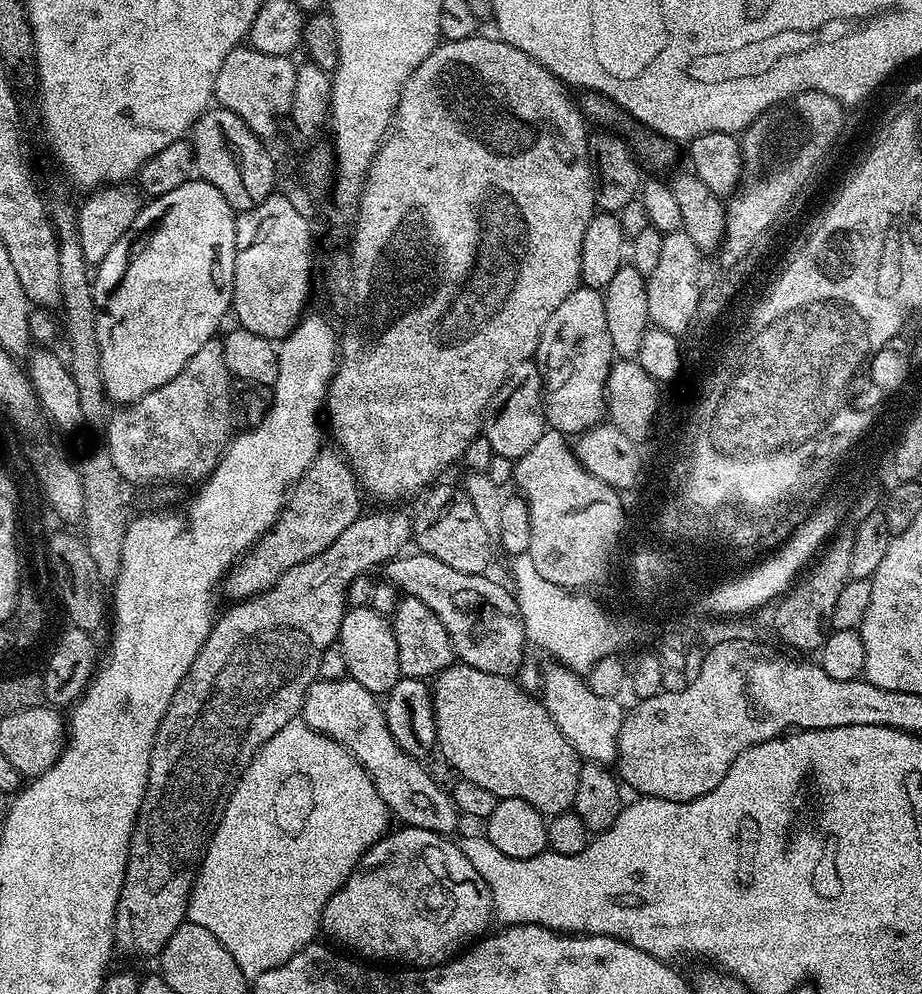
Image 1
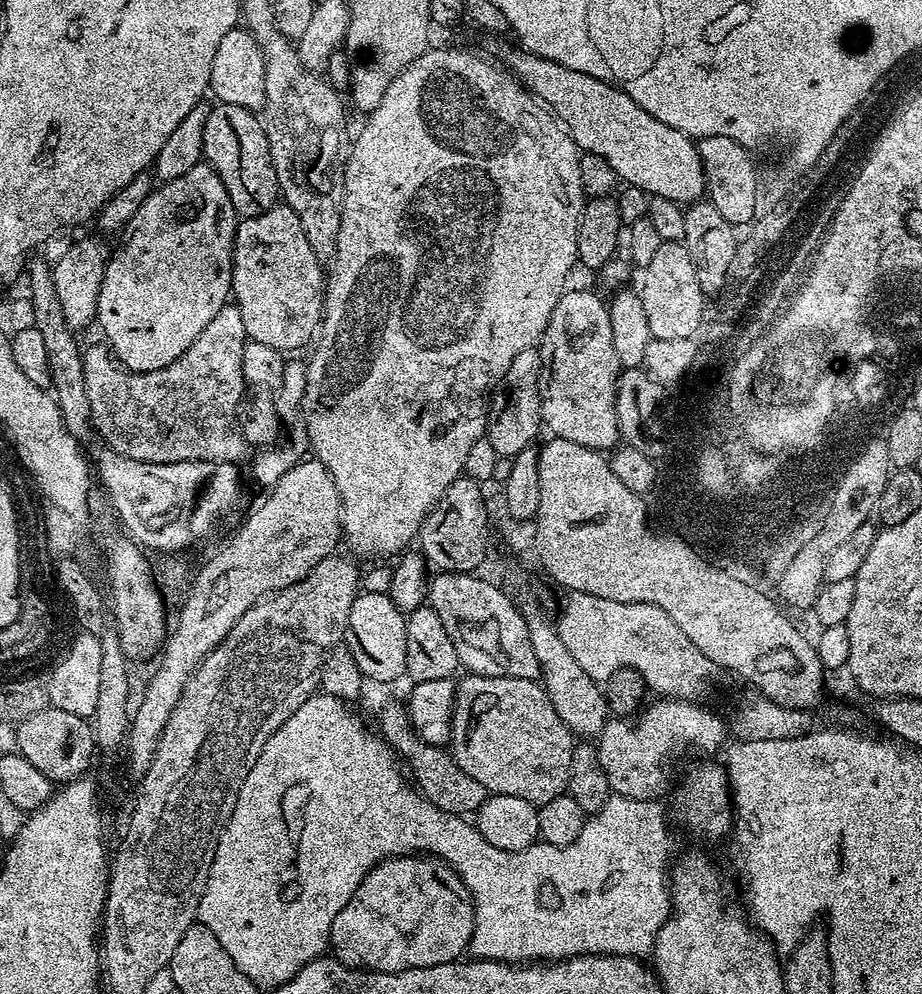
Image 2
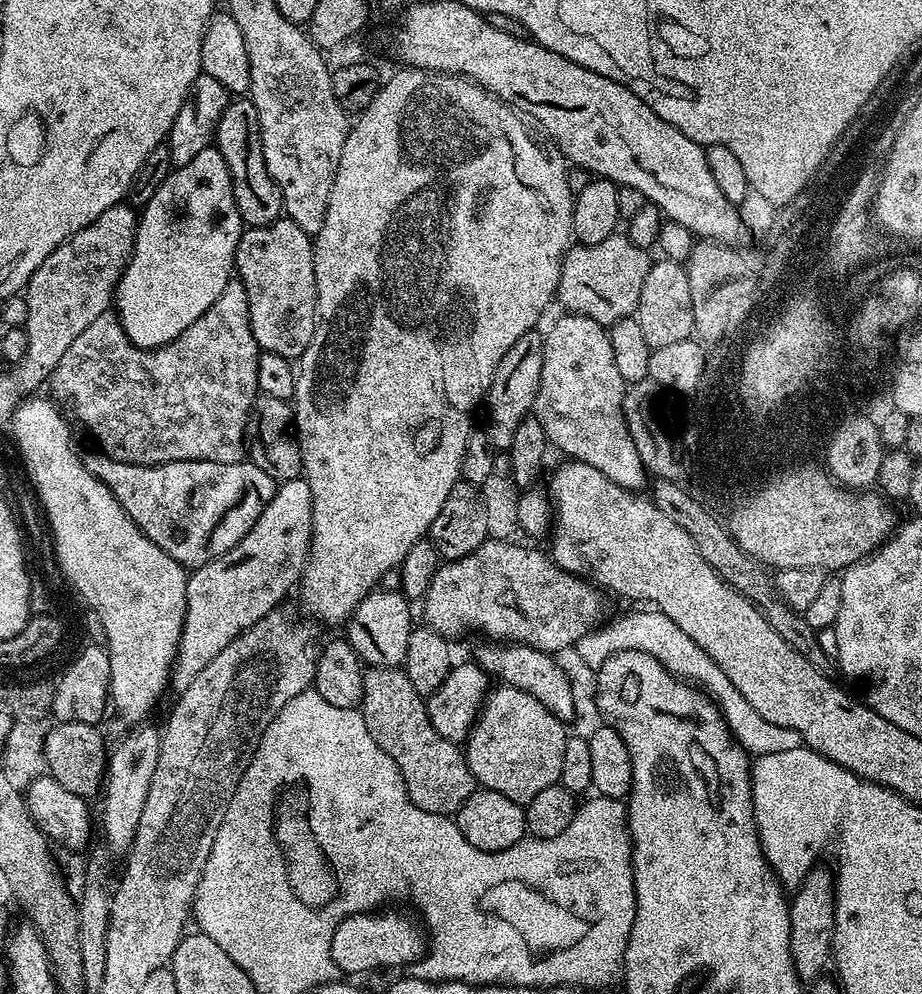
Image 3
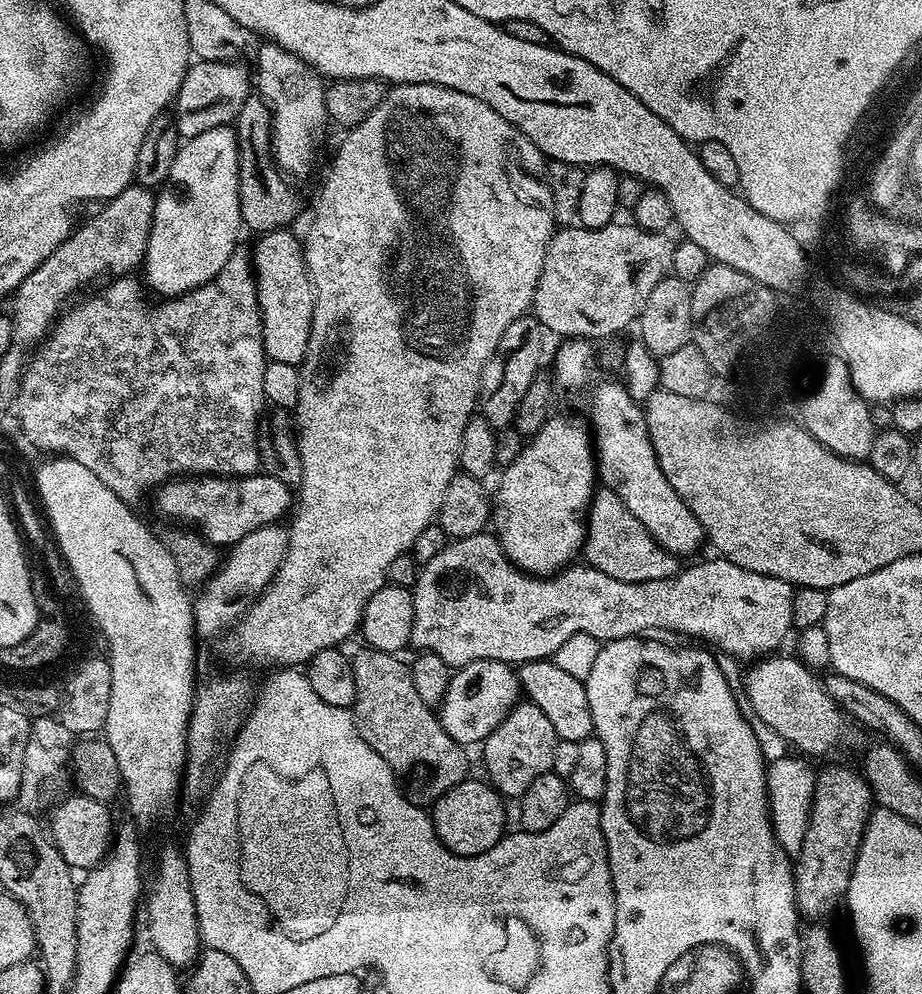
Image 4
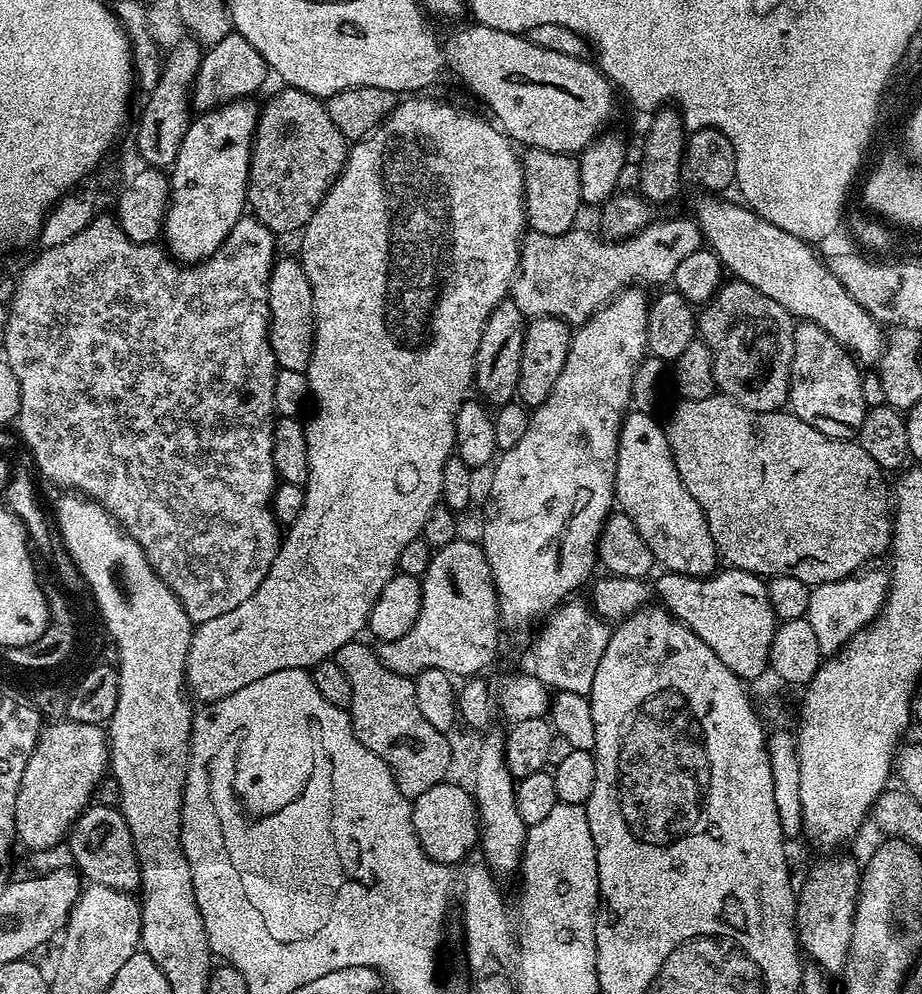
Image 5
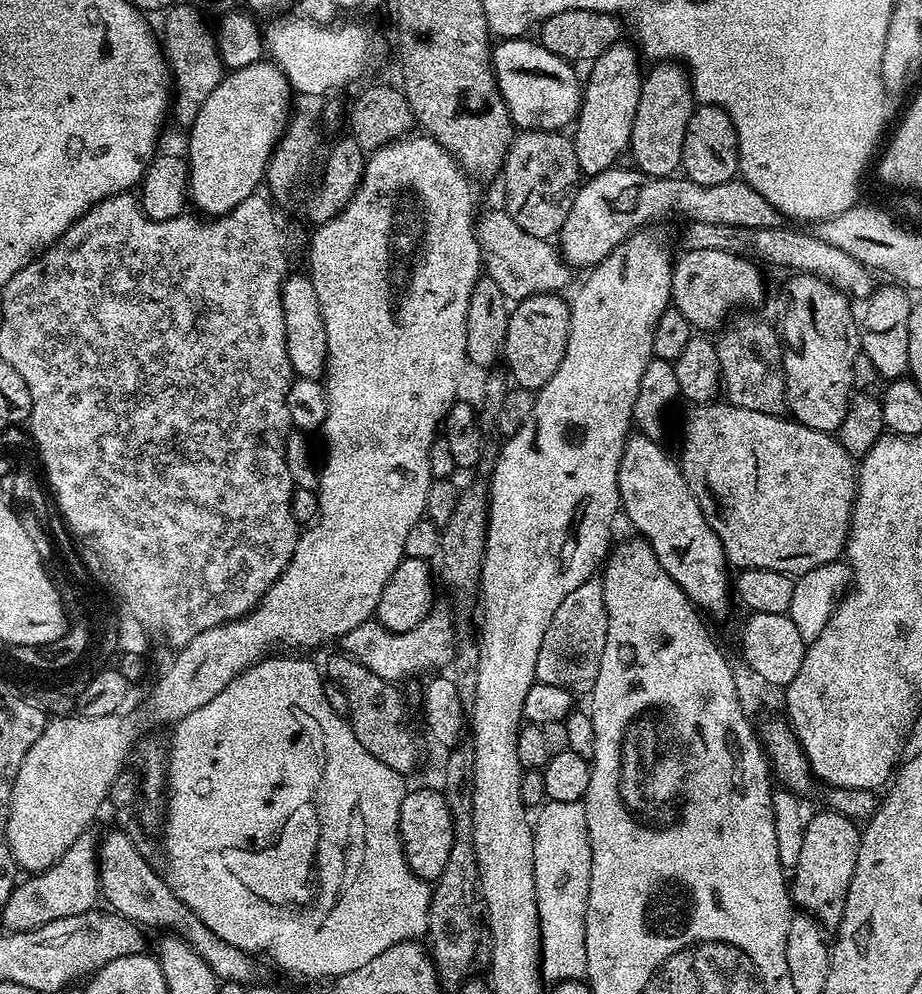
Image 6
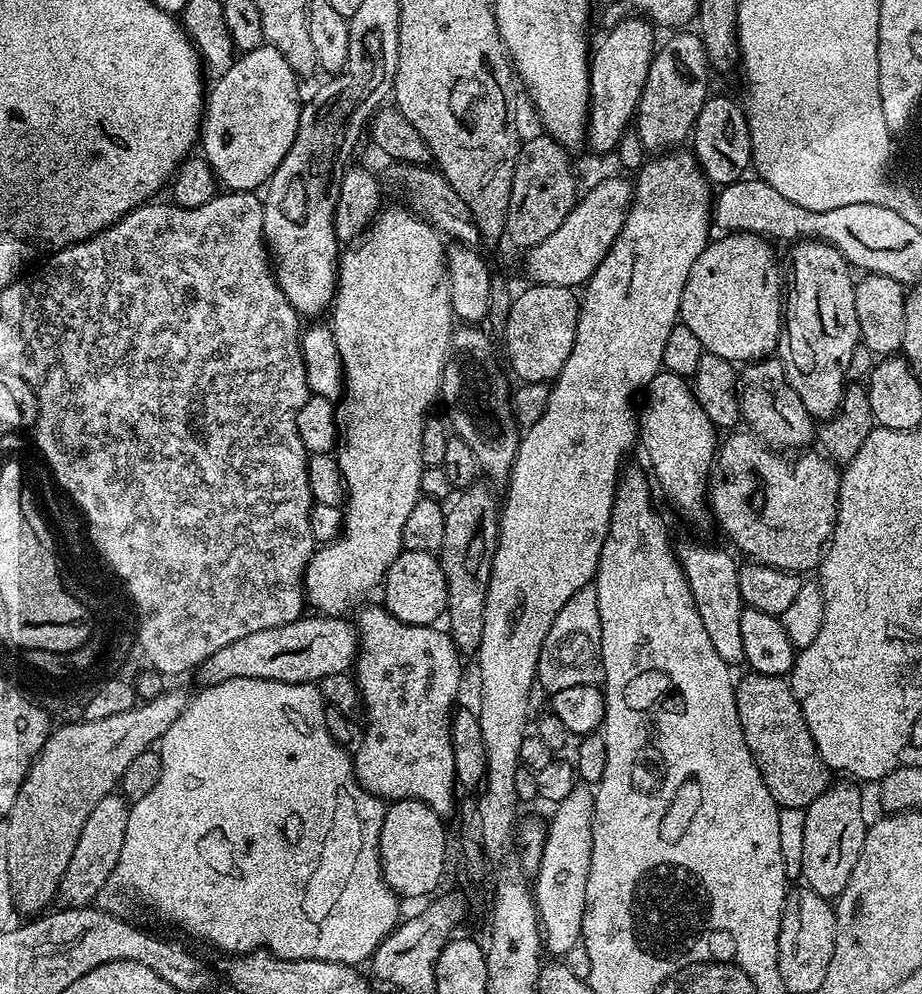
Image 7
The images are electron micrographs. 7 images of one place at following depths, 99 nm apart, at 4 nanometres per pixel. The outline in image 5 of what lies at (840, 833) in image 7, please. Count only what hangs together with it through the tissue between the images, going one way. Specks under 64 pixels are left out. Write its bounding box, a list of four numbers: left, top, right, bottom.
[796,860,861,973]

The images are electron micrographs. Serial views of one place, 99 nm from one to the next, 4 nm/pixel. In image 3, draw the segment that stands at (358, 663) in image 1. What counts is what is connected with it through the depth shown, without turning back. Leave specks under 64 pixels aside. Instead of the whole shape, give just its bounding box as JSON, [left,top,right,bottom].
[346,590,414,668]

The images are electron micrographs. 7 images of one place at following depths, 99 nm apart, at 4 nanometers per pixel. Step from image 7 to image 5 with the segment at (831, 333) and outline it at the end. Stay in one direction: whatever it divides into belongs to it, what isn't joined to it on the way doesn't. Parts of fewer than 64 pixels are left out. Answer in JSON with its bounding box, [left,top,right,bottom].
[787,322,869,440]

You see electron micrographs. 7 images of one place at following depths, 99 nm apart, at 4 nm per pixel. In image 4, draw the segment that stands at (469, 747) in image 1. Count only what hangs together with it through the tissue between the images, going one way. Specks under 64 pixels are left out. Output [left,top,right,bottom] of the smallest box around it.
[482,702,556,797]

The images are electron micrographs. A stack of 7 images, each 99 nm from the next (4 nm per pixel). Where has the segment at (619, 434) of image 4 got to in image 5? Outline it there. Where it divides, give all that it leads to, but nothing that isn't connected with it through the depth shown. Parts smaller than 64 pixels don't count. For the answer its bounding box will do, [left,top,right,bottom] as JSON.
[616,410,718,576]

